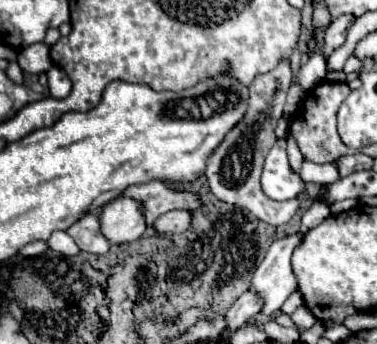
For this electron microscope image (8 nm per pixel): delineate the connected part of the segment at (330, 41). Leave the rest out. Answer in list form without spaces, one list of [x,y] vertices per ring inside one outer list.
[[[343,16],[343,18],[337,18],[337,20],[331,22],[331,26],[325,32],[325,42],[323,42],[323,48],[321,48],[325,58],[329,58],[345,42],[347,30],[353,22],[355,22],[355,18],[351,18],[351,16]]]

